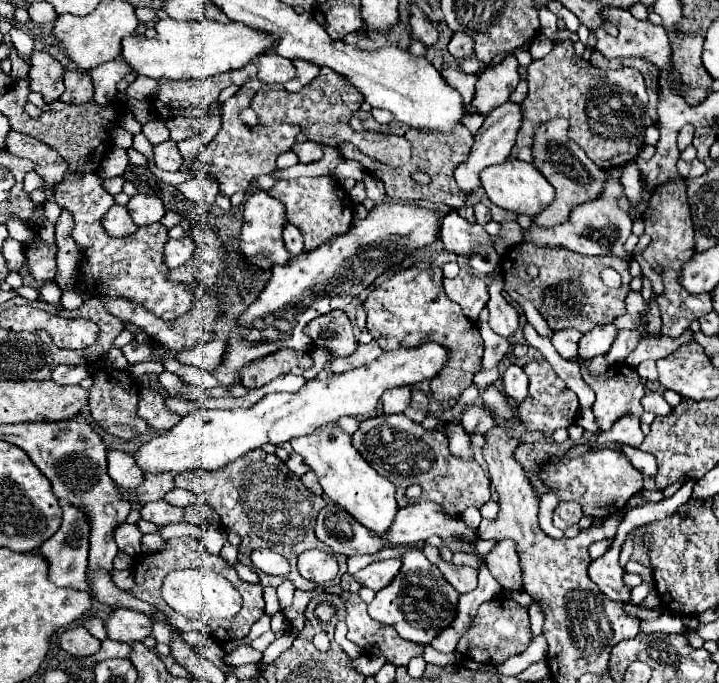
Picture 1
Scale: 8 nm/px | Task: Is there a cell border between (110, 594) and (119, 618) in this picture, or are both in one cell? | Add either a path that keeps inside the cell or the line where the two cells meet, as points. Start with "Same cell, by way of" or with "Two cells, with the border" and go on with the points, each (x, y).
Two cells, with the border (112, 608), (125, 607), (149, 615)

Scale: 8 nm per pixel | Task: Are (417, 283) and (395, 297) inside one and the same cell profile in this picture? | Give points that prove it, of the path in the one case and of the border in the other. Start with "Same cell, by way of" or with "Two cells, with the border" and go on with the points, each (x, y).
Same cell, by way of (406, 290)

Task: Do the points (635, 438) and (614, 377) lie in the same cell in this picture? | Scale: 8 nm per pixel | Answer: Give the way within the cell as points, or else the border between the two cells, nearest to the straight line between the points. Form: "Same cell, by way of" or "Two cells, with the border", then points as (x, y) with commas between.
Two cells, with the border (602, 431), (609, 431), (613, 427), (614, 421), (617, 421), (618, 417), (624, 416), (626, 413), (633, 413), (639, 417)

